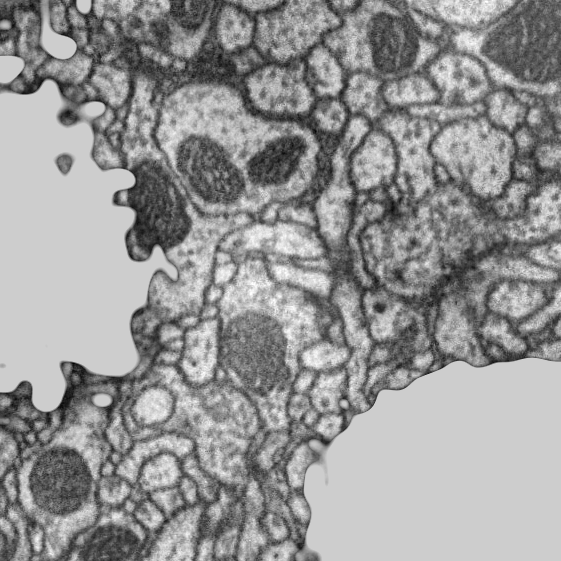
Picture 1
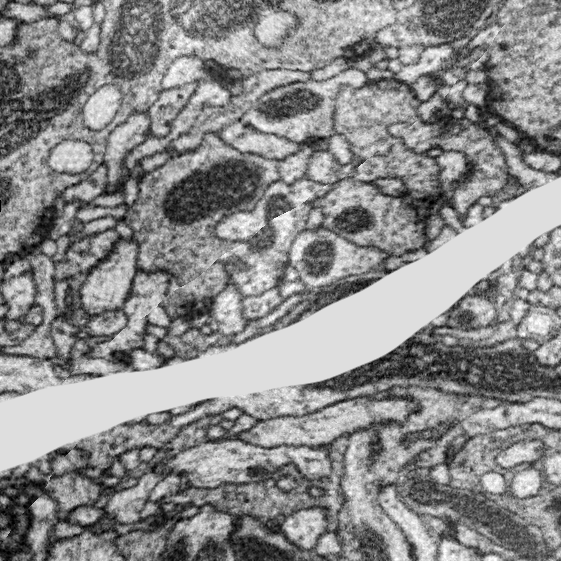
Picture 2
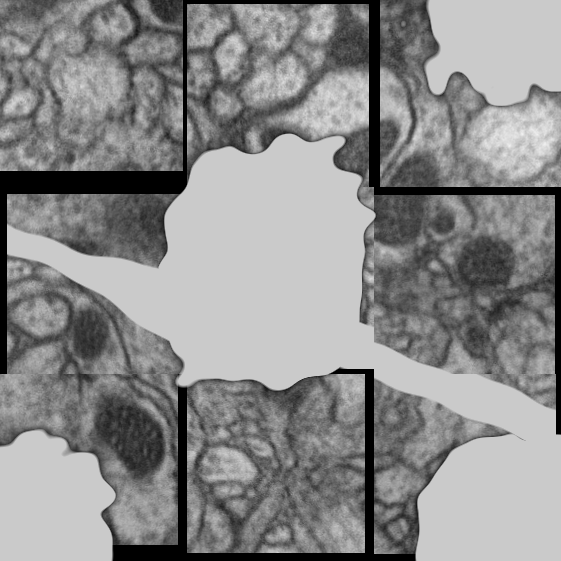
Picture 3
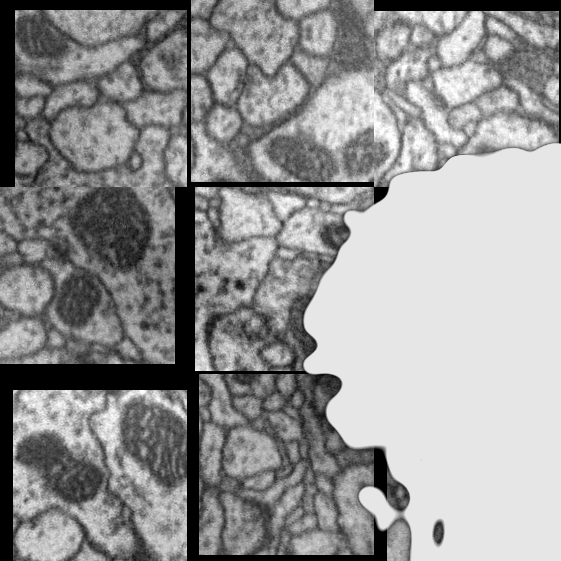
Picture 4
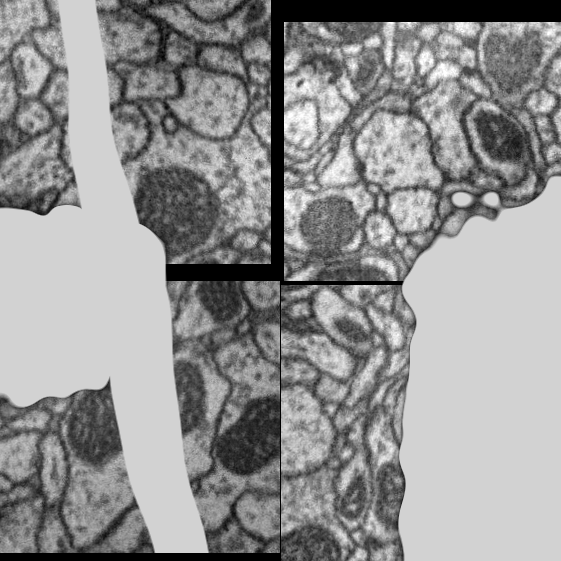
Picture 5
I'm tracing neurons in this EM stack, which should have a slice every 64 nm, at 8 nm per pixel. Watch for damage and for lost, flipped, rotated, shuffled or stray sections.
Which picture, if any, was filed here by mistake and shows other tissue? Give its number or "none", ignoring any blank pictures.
2

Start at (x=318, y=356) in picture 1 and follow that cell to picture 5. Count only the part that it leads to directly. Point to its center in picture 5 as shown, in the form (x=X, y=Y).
(x=541, y=102)

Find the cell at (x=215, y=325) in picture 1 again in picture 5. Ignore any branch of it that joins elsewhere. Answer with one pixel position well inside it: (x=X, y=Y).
(x=451, y=149)

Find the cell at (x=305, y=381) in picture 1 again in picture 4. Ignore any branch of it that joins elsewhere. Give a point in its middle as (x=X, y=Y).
(x=285, y=382)

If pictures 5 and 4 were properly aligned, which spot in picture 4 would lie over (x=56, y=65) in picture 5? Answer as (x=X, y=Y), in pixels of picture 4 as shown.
(x=199, y=72)

